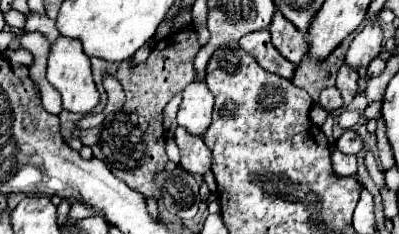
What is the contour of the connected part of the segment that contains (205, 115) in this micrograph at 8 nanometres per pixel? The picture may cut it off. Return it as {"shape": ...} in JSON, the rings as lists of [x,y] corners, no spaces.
{"shape":[[[192,82],[182,92],[178,124],[188,128],[190,134],[204,134],[210,126],[214,96],[204,82]]]}

